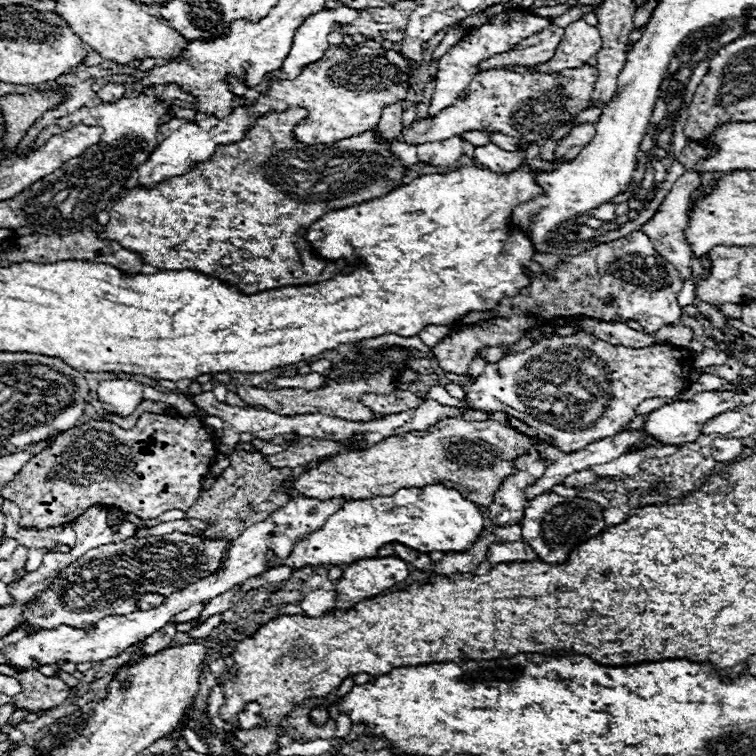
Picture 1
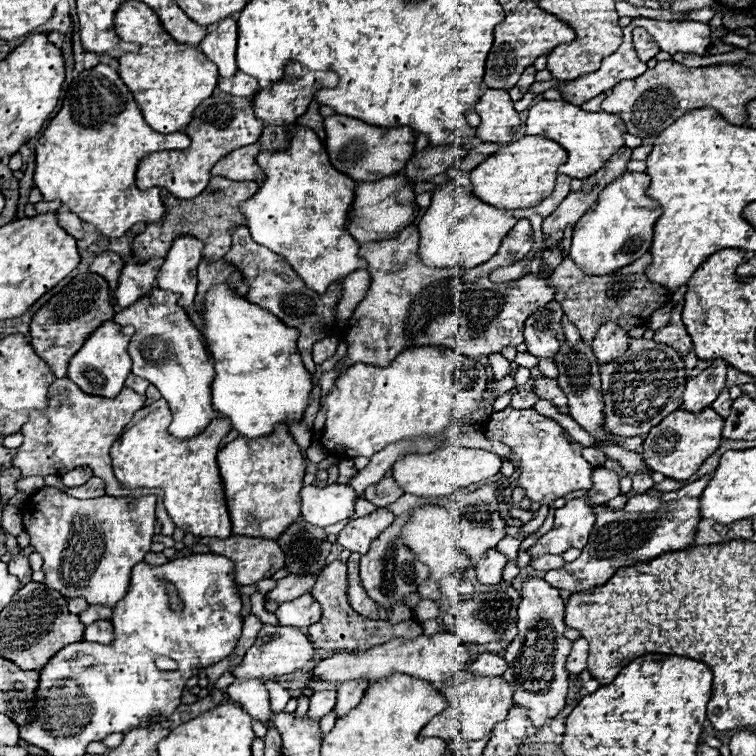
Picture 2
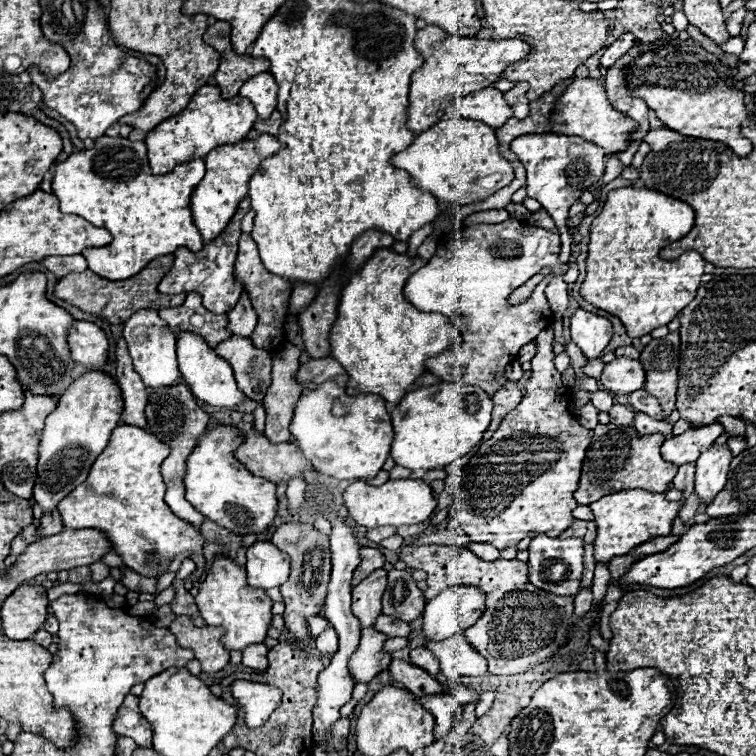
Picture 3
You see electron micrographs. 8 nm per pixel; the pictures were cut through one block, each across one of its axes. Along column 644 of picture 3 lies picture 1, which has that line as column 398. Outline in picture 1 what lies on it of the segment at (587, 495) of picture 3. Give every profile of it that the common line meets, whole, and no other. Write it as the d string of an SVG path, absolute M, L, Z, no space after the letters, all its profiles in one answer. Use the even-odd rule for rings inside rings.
M460 416L444 418L424 432L406 432L400 436L388 436L368 450L346 452L332 460L306 470L302 476L292 478L286 486L290 492L328 500L344 496L348 500L362 500L372 496L392 496L400 488L422 488L428 484L456 486L468 500L488 506L494 494L502 486L504 478L516 474L514 460L536 448L540 458L546 460L546 446L552 440L532 440L514 428L496 422L482 420L470 422Z

